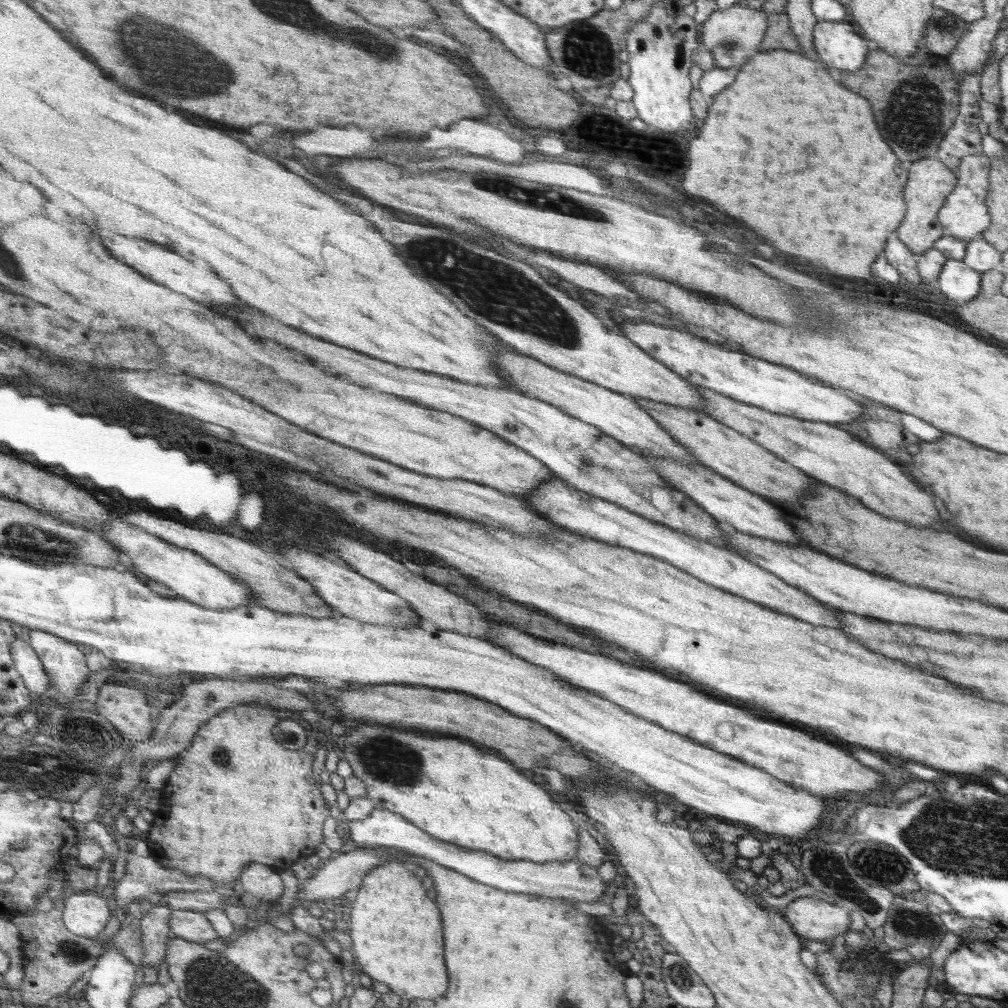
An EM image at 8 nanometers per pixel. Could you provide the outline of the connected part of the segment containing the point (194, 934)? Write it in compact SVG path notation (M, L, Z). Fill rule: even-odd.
M175 911L171 927L177 937L196 943L203 944L222 938L210 919L200 911Z

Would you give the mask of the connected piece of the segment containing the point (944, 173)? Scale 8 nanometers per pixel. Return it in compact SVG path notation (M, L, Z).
M938 158L918 160L910 166L910 184L906 184L906 204L910 204L910 216L906 216L906 224L898 228L898 238L914 254L921 255L928 251L944 235L940 210L945 206L945 200L953 193L956 185L956 171L950 170Z

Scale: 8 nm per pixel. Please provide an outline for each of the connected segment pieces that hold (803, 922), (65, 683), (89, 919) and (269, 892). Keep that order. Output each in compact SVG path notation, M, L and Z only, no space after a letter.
M816 897L793 900L783 916L794 925L798 936L819 943L846 933L852 922L848 911Z
M38 628L32 629L30 639L53 678L51 695L59 700L80 696L91 668L77 643Z
M98 888L66 895L65 923L71 932L79 936L98 938L112 920L114 911L110 905L109 892Z
M262 863L250 864L250 868L247 866L241 874L240 884L247 893L264 902L272 901L284 892L280 876L271 866Z

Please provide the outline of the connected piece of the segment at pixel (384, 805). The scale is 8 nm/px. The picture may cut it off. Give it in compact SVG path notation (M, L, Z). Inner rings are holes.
M362 726L362 728L352 729L345 738L346 744L342 745L342 757L346 759L353 770L353 776L359 778L367 788L367 796L373 800L376 808L386 809L394 814L403 816L418 828L426 828L430 836L438 836L440 840L458 844L462 848L470 850L490 852L502 860L531 860L535 863L568 863L576 858L576 848L578 848L578 832L574 828L574 822L570 816L534 782L530 782L526 776L522 776L516 768L512 768L506 760L500 760L490 754L478 752L474 746L462 744L460 740L454 740L454 736L426 736L424 732L418 730L404 730L404 728L392 728L392 726Z

